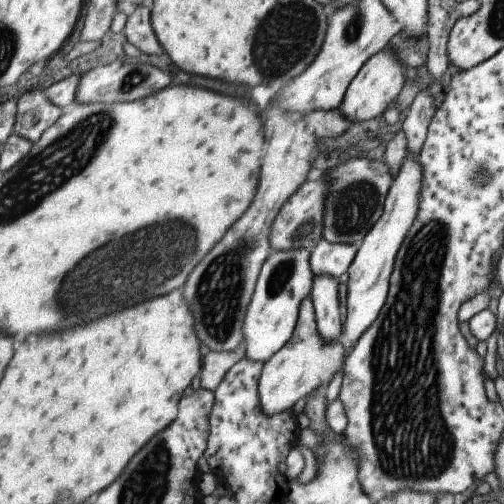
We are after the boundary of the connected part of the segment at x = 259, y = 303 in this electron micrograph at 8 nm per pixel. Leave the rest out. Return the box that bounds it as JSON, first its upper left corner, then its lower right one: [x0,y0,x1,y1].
[244,248,312,363]

